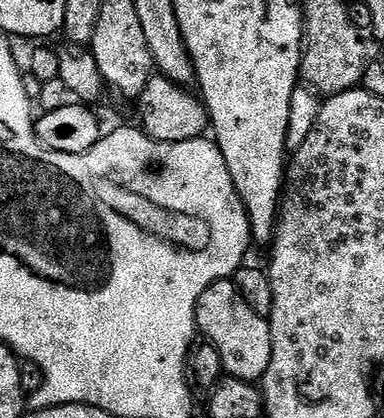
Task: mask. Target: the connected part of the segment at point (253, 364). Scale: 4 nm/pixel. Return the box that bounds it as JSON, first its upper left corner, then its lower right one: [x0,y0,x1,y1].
[195,280,272,383]

